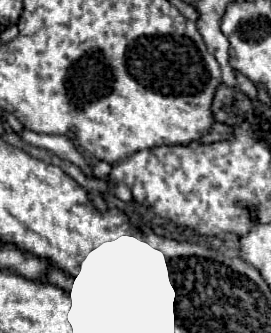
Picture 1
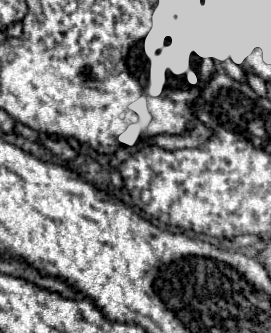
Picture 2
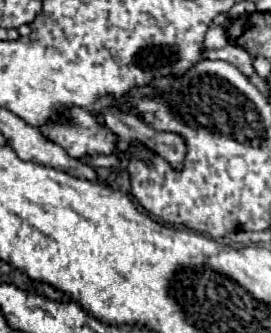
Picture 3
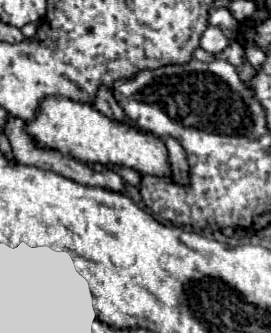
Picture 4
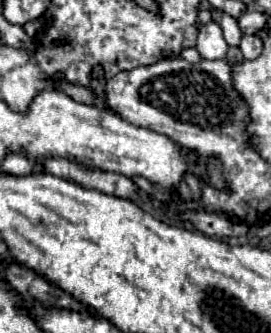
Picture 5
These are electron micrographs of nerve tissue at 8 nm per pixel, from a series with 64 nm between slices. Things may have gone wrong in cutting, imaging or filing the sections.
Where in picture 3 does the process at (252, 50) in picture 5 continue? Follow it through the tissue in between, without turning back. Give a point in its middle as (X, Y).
(263, 66)

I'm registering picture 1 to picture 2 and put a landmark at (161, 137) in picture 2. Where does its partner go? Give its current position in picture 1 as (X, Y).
(161, 137)

